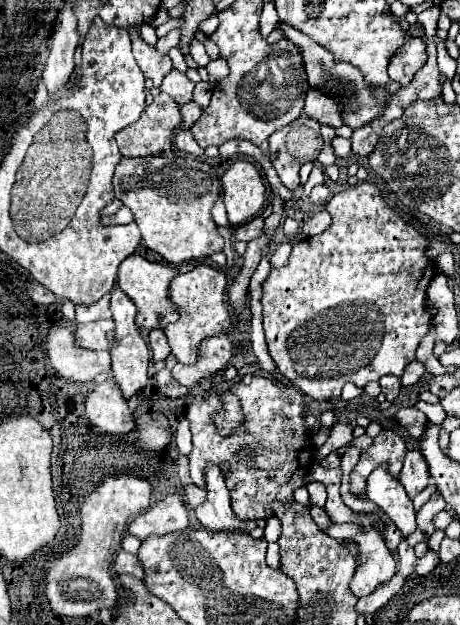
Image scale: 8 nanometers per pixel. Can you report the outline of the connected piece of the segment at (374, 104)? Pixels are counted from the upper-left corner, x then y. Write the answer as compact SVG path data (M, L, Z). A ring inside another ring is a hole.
M278 21L276 29L282 31L282 37L294 45L298 45L298 49L302 49L302 57L304 57L304 71L308 77L308 85L318 89L318 91L328 91L330 95L340 95L338 105L340 105L340 113L342 113L342 121L344 125L348 125L350 129L358 129L364 127L366 123L370 123L372 119L380 119L382 111L388 107L392 93L386 93L386 87L382 89L374 89L370 91L370 87L364 83L364 77L360 73L360 69L354 69L354 65L346 63L346 61L336 61L334 53L328 53L328 49L324 45L318 45L316 41L312 41L310 37L306 37L304 33L296 33L294 27ZM360 91L370 91L370 95L360 95Z

